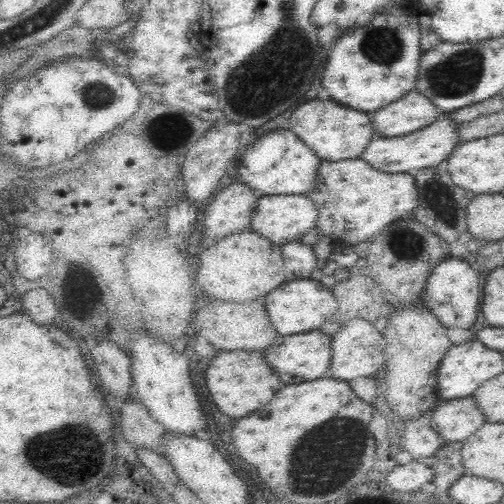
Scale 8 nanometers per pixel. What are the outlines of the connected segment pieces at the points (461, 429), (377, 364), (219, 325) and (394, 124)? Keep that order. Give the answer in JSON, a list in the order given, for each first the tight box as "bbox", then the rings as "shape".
[{"bbox":[430,397,486,445],"shape":[[[468,397],[440,402],[430,417],[432,429],[446,445],[468,438],[486,422],[474,398]]]},{"bbox":[328,317,387,382],"shape":[[[358,317],[354,318],[354,320],[349,320],[344,328],[333,330],[333,334],[331,342],[332,360],[330,360],[330,370],[328,370],[332,374],[332,377],[348,382],[358,378],[358,376],[379,378],[379,376],[372,376],[372,374],[374,372],[381,374],[384,369],[382,366],[387,361],[387,357],[385,356],[387,344],[383,337],[381,324],[373,324],[366,319]]]},{"bbox":[191,302,278,350],"shape":[[[214,302],[191,317],[191,335],[202,335],[220,350],[260,350],[270,346],[278,332],[268,320],[266,308],[262,302],[254,302],[252,306],[246,304],[232,304],[232,302]]]},{"bbox":[370,89,439,138],"shape":[[[414,89],[396,102],[378,109],[378,112],[370,117],[376,136],[394,138],[432,124],[439,114],[439,108]]]}]

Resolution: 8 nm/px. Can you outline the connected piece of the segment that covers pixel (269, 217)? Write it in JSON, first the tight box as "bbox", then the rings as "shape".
{"bbox":[249,195,318,246],"shape":[[[288,195],[288,196],[262,196],[258,200],[258,206],[252,214],[249,228],[253,232],[258,232],[265,239],[272,241],[276,246],[285,245],[292,241],[301,241],[310,229],[316,227],[318,220],[318,209],[314,201],[308,195]]]}

